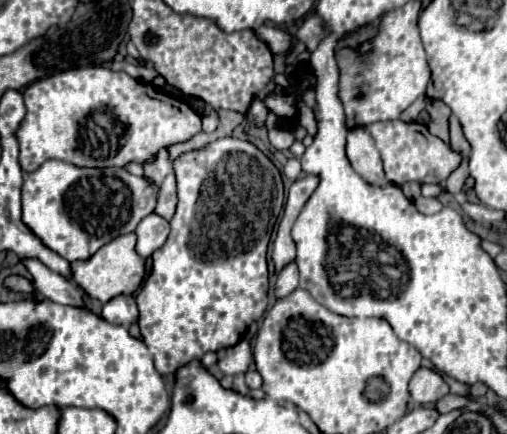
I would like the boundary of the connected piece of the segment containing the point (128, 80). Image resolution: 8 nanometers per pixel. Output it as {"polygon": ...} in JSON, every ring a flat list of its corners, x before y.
{"polygon":[[93,65,69,69,47,79,31,83,23,97,27,101,27,115,17,131,19,163,23,171,35,171,43,161,59,159,77,167,123,167,129,161,151,161,155,153,167,145,189,141,201,133,201,115,195,109,183,109,183,103,171,95,161,93,151,83,139,83,125,71]]}

